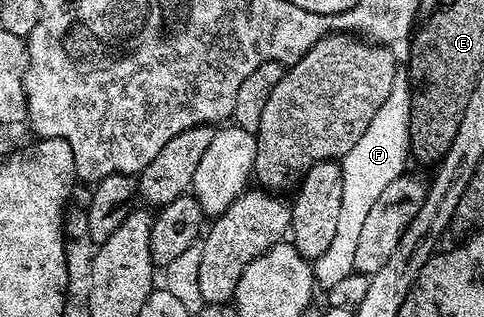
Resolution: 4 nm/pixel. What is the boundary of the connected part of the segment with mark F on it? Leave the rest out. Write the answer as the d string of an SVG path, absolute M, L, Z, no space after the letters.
M398 72L395 76L395 84L391 84L391 96L379 104L375 116L371 119L371 124L367 124L367 132L363 132L362 138L347 152L347 156L340 159L341 171L343 172L343 204L339 208L339 224L335 231L335 237L327 247L327 252L323 256L312 259L313 281L322 291L335 288L346 276L351 276L355 272L355 251L359 240L360 232L363 228L365 217L371 212L371 207L375 200L379 200L379 195L386 190L400 174L406 173L405 161L410 161L411 151L409 148L409 125L411 124L411 92L409 91L409 80L404 73Z

